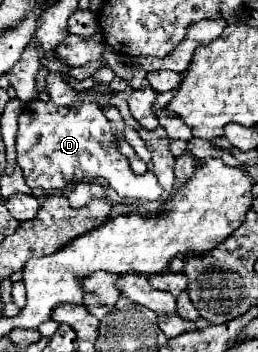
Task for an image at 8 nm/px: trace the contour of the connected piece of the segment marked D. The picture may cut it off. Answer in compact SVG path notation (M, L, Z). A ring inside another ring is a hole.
M52 101L26 103L18 117L16 163L22 167L26 183L32 189L42 187L50 191L64 189L72 181L104 179L120 197L128 199L156 201L164 191L150 171L144 175L132 173L128 159L118 153L110 121L96 105L82 103L74 105L74 109L66 109L56 107Z

